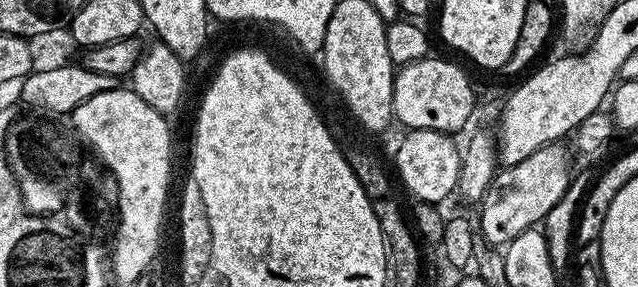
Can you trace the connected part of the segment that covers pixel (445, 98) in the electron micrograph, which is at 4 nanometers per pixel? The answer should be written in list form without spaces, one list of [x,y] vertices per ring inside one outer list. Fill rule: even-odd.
[[[428,56],[402,65],[394,75],[393,112],[396,121],[406,129],[434,129],[456,134],[465,126],[476,101],[472,79],[453,62]]]

